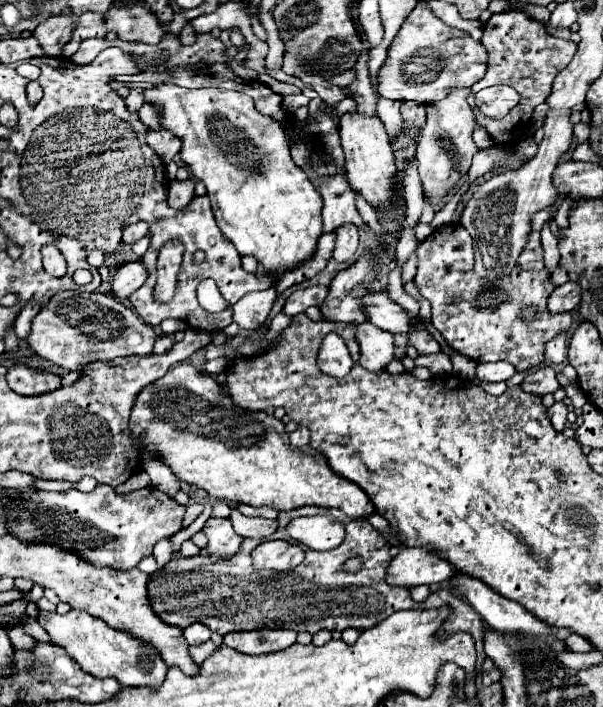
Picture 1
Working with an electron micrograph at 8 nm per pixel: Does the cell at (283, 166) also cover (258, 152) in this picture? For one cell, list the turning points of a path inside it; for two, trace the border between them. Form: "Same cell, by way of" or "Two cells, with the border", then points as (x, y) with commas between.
Same cell, by way of (268, 167)

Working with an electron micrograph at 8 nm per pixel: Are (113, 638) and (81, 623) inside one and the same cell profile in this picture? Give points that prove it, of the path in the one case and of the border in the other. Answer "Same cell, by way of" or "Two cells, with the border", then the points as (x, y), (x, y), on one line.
Same cell, by way of (98, 627)

